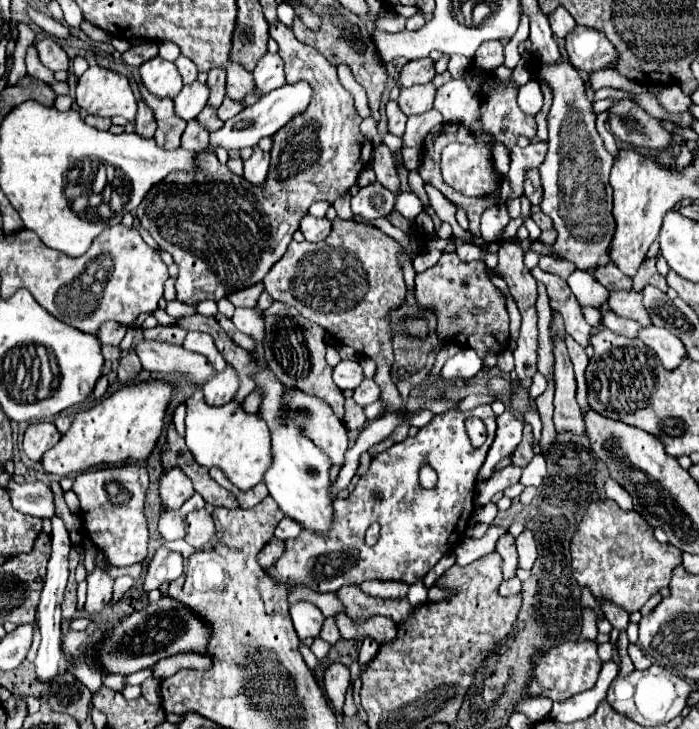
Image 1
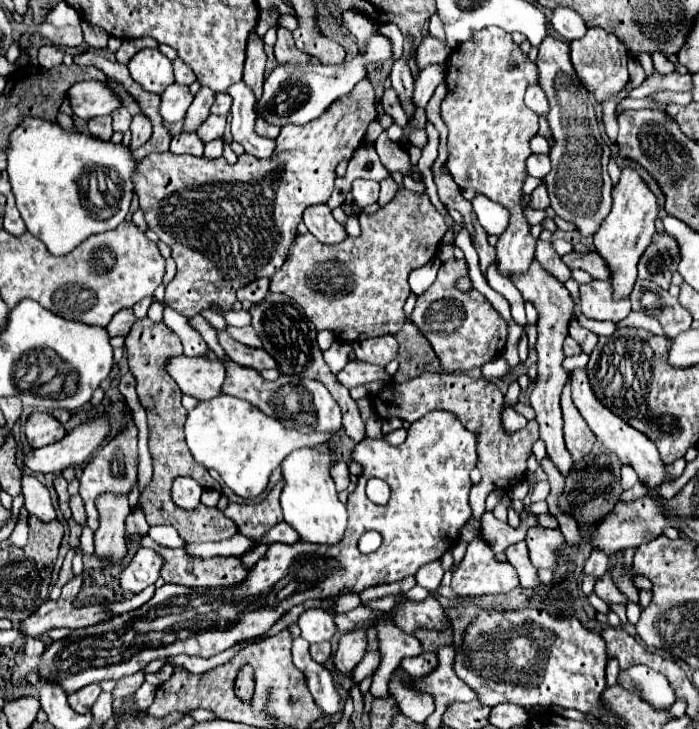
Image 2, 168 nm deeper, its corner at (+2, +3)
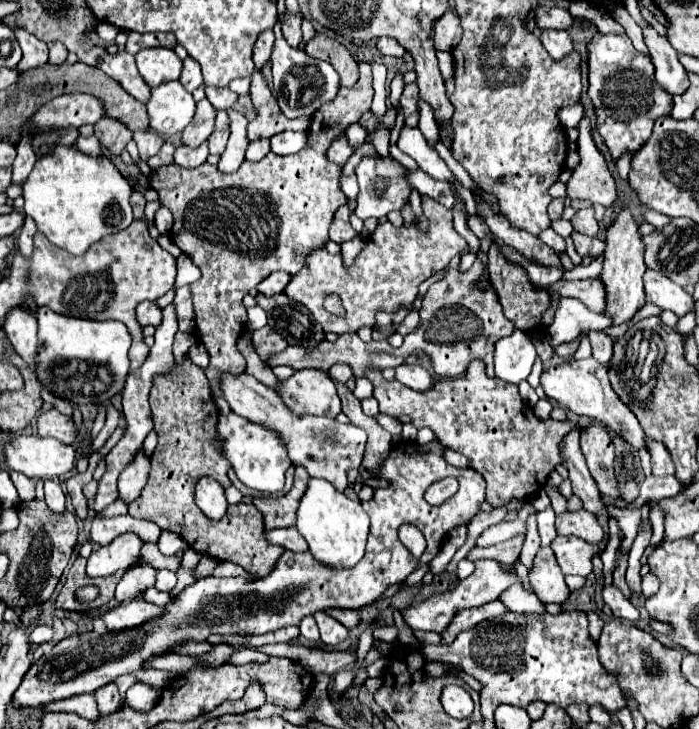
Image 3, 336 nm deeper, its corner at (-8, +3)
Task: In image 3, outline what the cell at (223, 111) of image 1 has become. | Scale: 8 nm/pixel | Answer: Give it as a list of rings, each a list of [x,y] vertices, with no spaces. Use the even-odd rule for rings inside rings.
[[[204,87],[204,91],[206,91],[206,97],[208,97],[208,101],[216,107],[216,109],[228,109],[228,107],[232,107],[232,103],[236,101],[236,93],[234,91],[230,91],[228,87]]]

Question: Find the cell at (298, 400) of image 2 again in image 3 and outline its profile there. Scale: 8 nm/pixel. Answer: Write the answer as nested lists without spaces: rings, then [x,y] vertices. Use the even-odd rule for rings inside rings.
[[[320,369],[296,371],[290,379],[282,381],[280,395],[284,403],[300,415],[308,413],[336,419],[336,415],[342,411],[334,381]]]

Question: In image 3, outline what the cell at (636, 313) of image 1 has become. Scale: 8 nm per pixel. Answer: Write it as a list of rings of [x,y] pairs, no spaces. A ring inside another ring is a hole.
[[[560,279],[554,285],[548,285],[548,293],[558,293],[562,297],[576,297],[584,305],[588,305],[596,313],[604,313],[606,293],[602,281],[596,279],[582,279],[582,281],[566,281]]]

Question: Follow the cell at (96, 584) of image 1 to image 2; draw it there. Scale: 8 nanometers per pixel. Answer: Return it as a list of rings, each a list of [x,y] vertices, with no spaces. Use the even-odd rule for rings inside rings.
[[[106,493],[96,501],[100,527],[94,535],[96,555],[110,563],[120,563],[126,555],[126,517],[130,515],[128,497]]]

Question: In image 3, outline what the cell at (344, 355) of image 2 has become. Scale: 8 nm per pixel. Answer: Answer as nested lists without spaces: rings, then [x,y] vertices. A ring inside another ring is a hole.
[[[332,365],[328,369],[328,375],[338,383],[346,383],[352,377],[352,369],[348,365]]]

